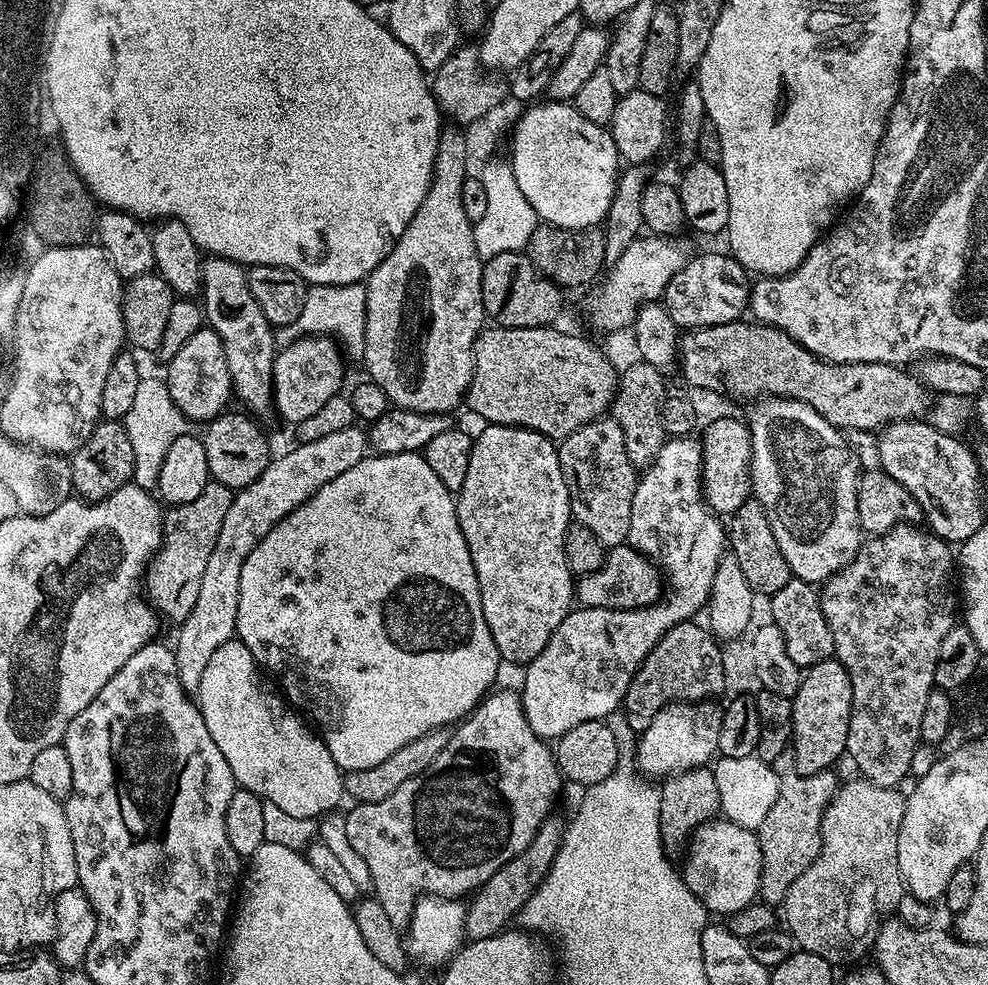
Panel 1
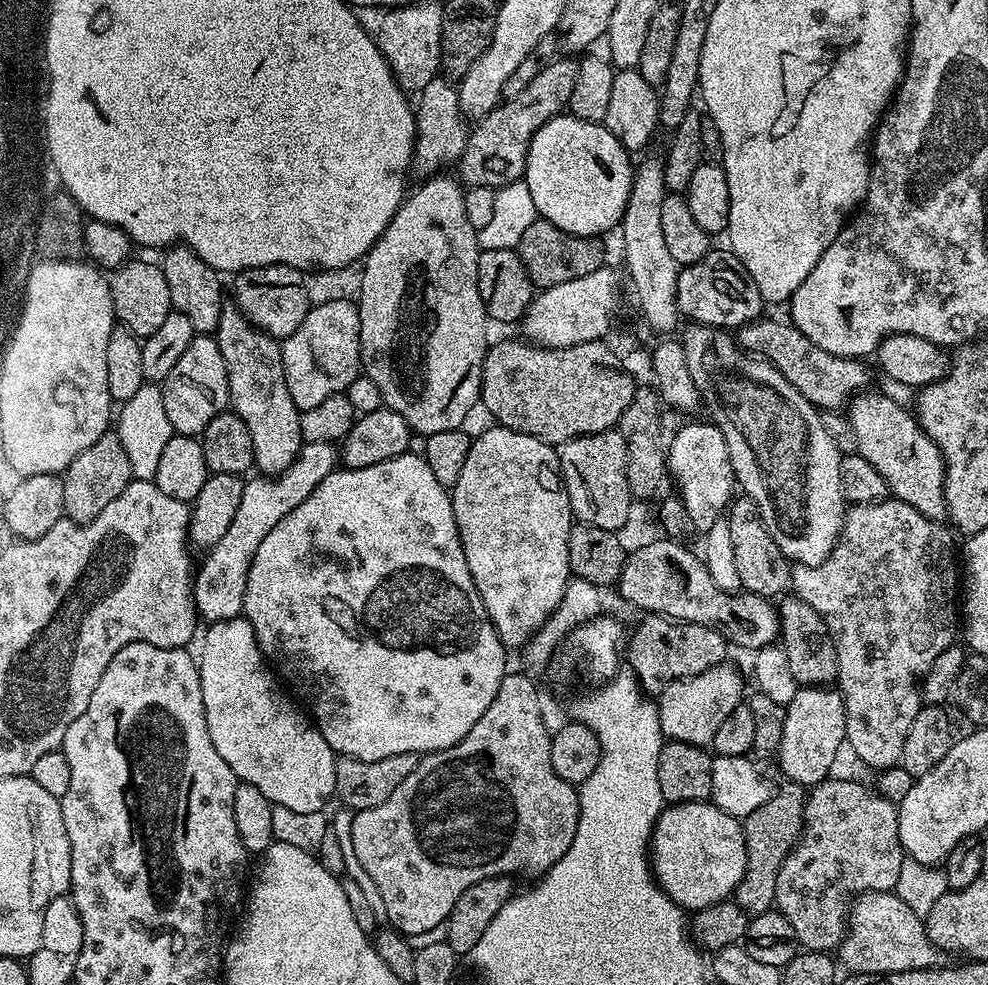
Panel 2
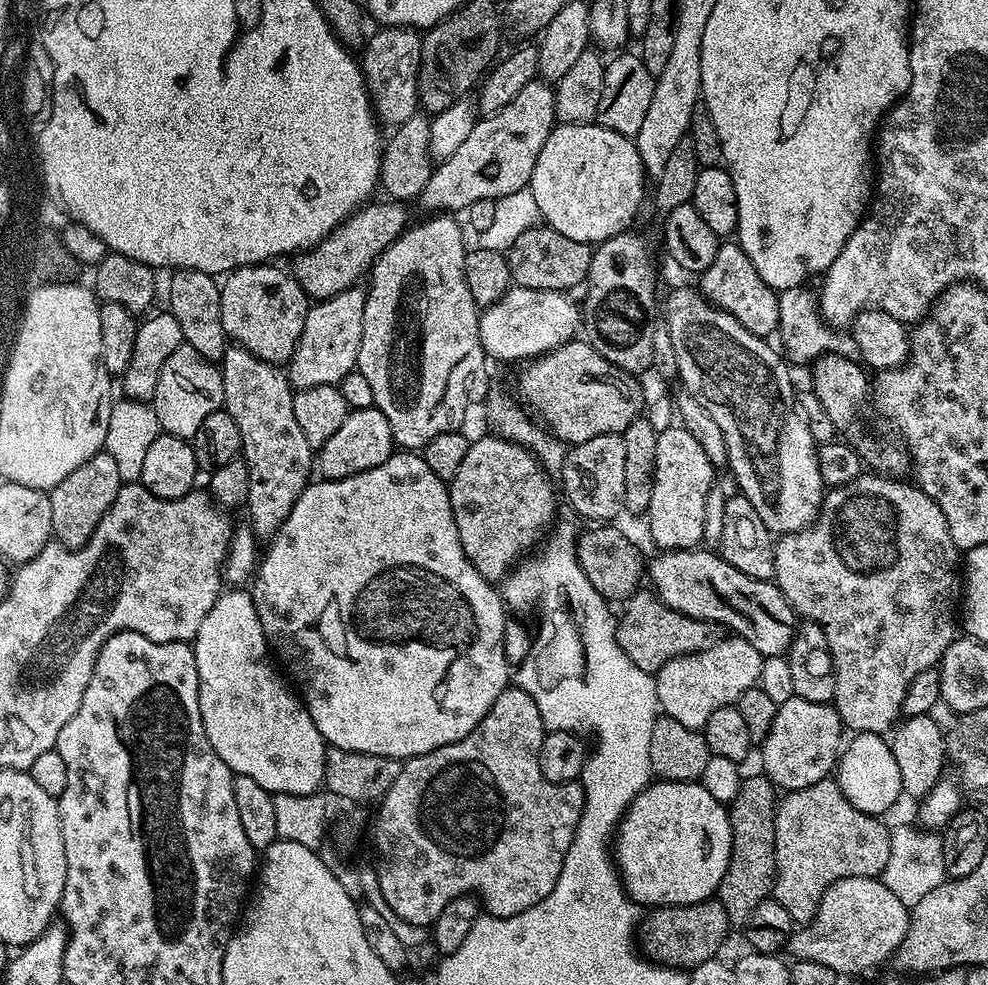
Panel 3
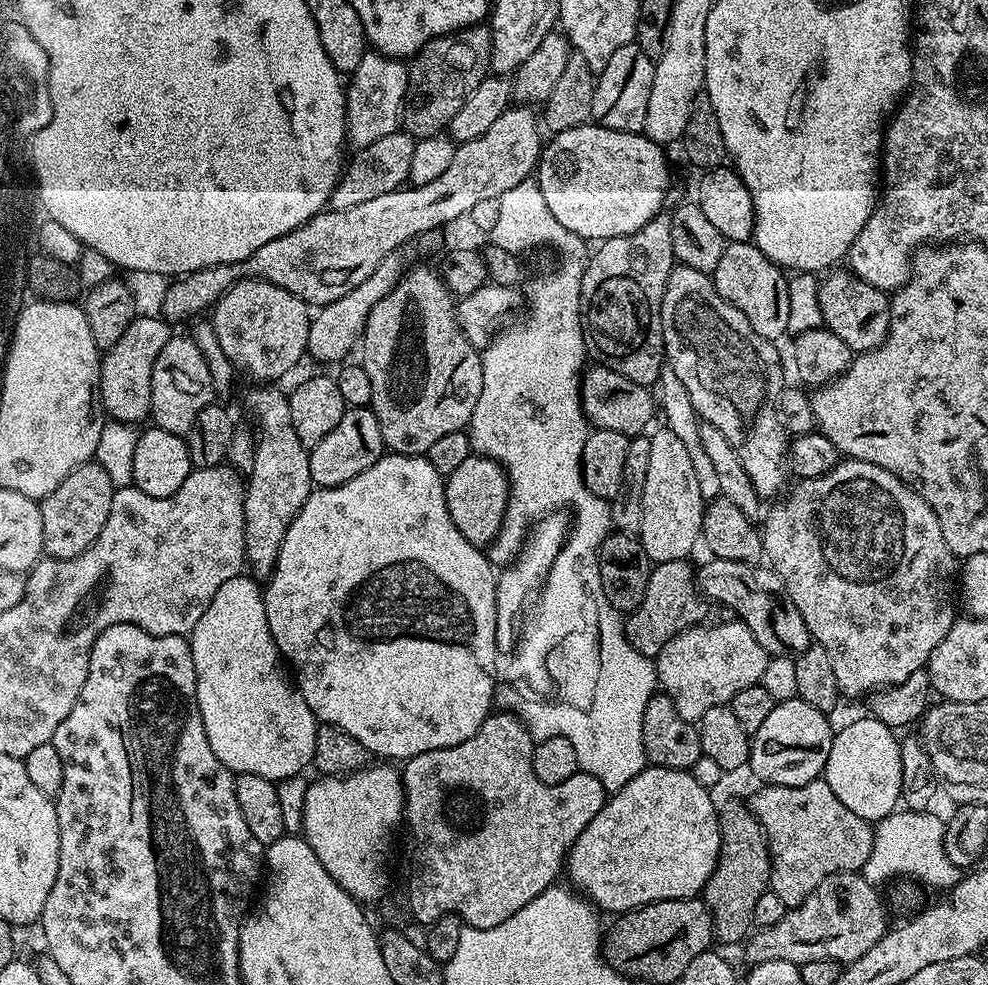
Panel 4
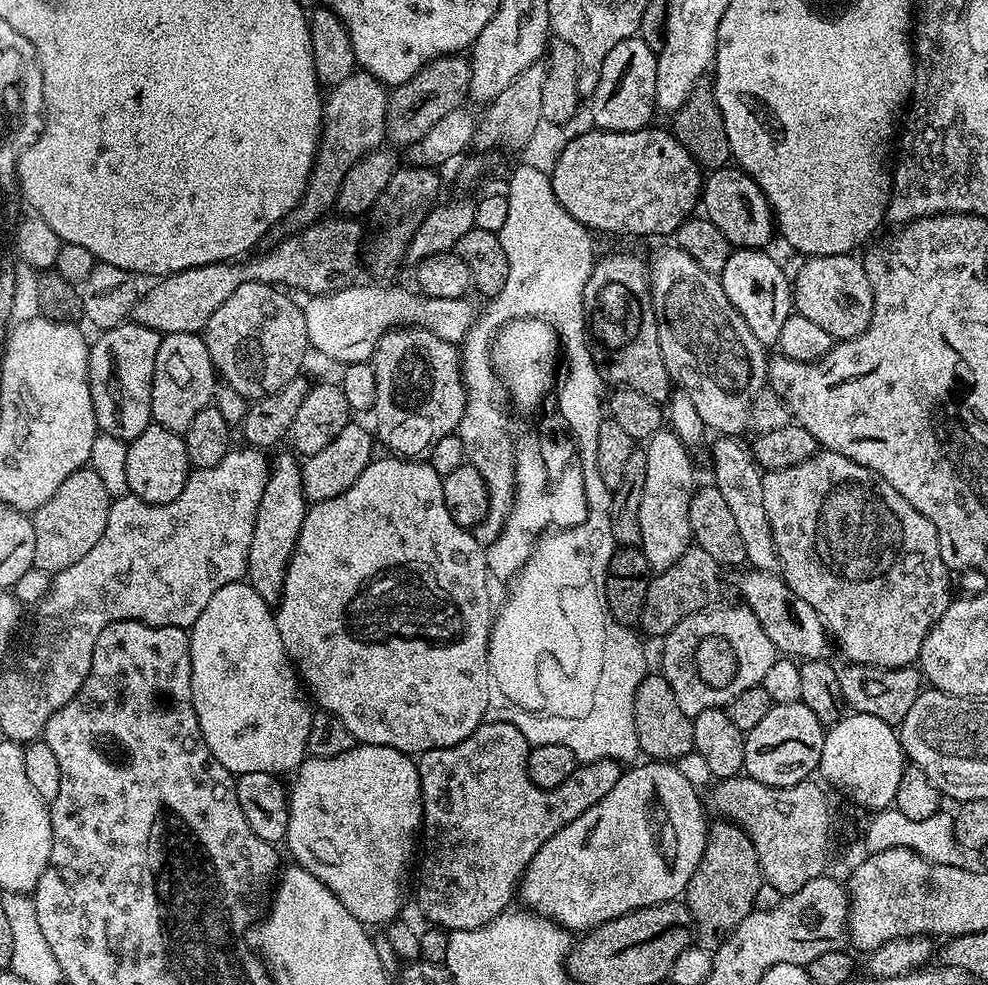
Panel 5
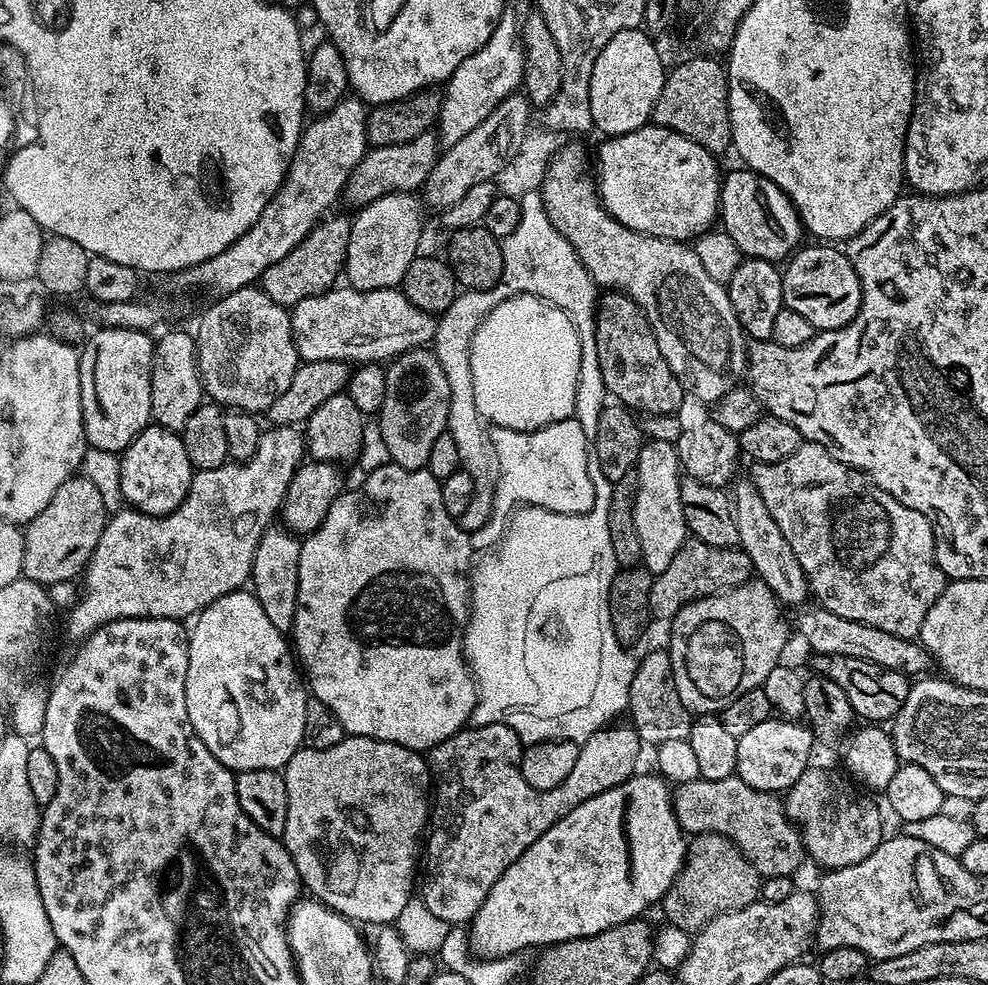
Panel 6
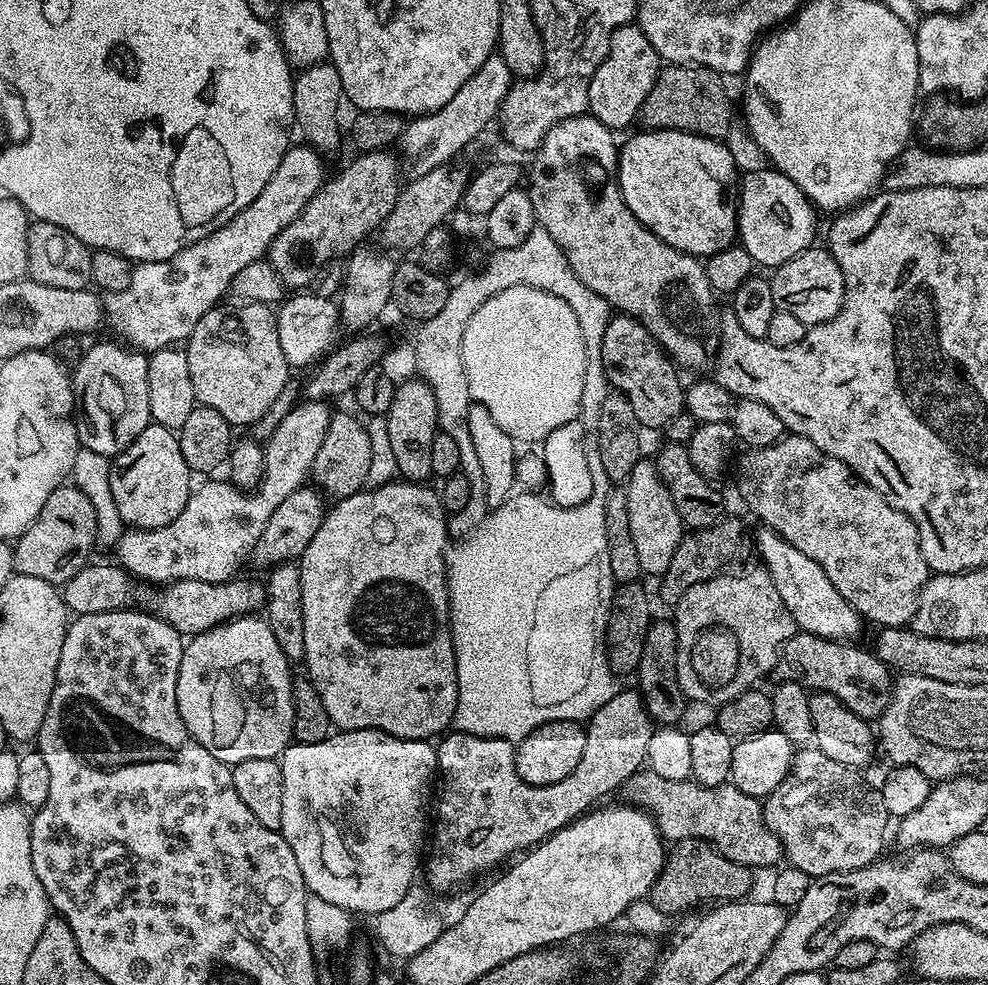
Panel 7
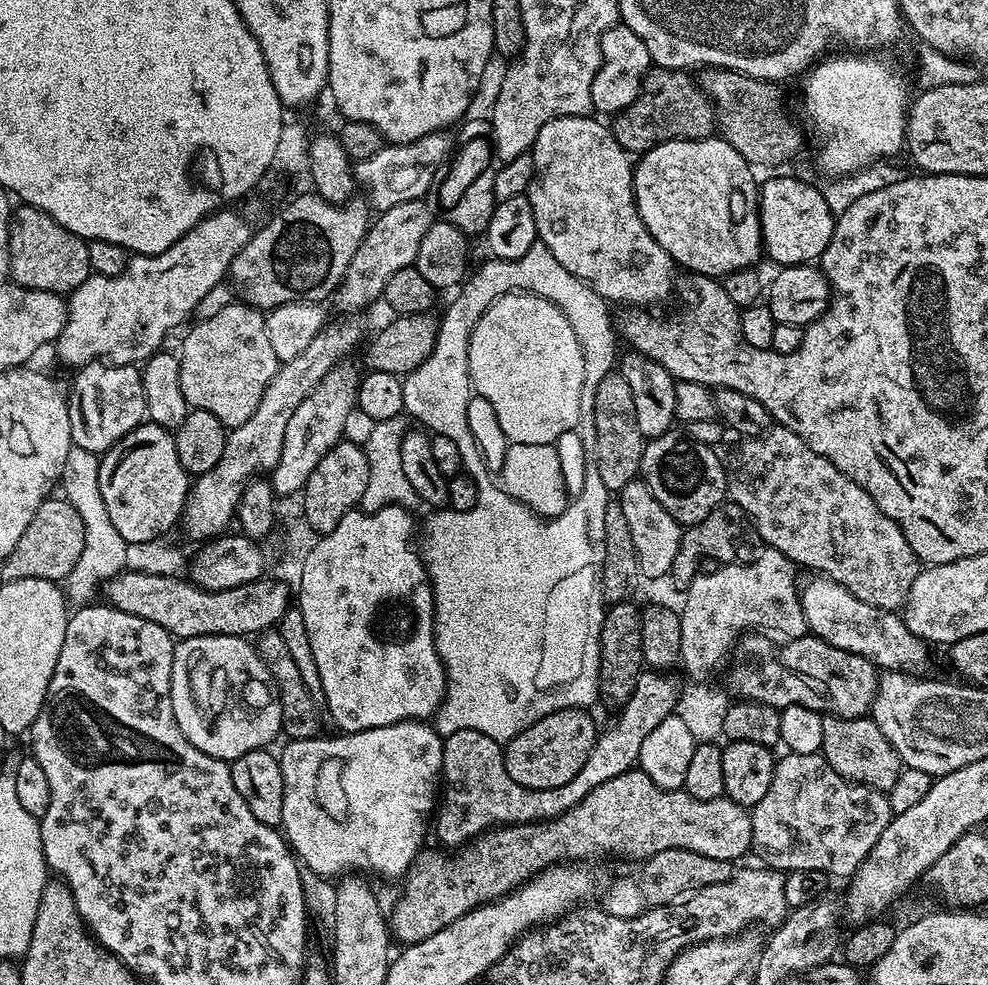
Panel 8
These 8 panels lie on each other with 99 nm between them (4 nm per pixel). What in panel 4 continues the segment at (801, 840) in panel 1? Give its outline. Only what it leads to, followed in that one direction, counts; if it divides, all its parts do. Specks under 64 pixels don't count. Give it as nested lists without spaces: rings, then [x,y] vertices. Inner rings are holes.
[[[728,800],[718,808],[720,817],[720,853],[714,874],[706,882],[702,899],[712,912],[712,930],[717,941],[736,944],[753,931],[754,902],[769,891],[772,883],[772,855],[768,852],[768,839],[752,813],[751,807],[740,800]]]

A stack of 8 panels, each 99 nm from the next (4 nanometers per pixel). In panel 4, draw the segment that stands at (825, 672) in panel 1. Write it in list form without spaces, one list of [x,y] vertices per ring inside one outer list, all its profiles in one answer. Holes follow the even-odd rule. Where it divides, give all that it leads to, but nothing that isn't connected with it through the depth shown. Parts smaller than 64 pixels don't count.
[[[800,699],[782,700],[770,710],[766,722],[751,733],[752,753],[748,764],[754,775],[764,784],[778,786],[806,786],[806,782],[817,779],[823,773],[830,755],[834,727],[825,713],[810,702]]]

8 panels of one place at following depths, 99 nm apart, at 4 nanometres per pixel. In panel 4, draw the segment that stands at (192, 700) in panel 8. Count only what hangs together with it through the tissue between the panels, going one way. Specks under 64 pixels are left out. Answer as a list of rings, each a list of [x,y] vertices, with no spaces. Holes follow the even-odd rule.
[[[248,574],[230,578],[230,582],[224,583],[218,594],[210,598],[206,614],[198,618],[190,633],[190,643],[196,671],[196,701],[210,750],[214,750],[216,757],[233,774],[258,774],[273,782],[301,775],[314,758],[318,721],[282,663],[280,651],[270,634],[270,622],[266,622],[261,585]]]

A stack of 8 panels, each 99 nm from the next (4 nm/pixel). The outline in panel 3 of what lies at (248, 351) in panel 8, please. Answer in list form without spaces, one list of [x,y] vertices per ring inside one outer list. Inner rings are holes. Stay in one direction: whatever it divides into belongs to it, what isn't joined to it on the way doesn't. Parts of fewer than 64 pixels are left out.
[[[265,262],[263,264],[248,264],[245,268],[235,268],[233,272],[227,273],[223,277],[220,284],[220,301],[222,302],[222,326],[226,330],[229,341],[233,345],[250,350],[250,354],[254,354],[258,358],[262,358],[266,362],[275,364],[277,366],[287,365],[291,360],[294,350],[298,346],[298,338],[302,338],[302,326],[306,326],[306,314],[310,307],[310,297],[304,293],[302,286],[296,281],[296,277],[292,275],[291,271],[285,270],[284,272],[280,268],[271,268],[271,263]]]

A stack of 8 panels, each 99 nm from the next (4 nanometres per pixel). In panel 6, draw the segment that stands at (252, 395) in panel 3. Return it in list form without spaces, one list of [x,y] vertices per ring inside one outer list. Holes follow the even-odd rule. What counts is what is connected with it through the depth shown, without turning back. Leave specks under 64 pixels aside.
[[[269,526],[254,550],[250,591],[258,598],[266,618],[279,632],[291,633],[298,606],[298,558],[301,541],[283,526]]]

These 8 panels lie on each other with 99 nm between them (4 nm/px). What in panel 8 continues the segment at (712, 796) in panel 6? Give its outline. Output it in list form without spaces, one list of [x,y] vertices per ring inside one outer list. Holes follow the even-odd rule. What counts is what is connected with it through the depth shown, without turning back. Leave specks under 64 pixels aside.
[[[639,767],[617,774],[596,786],[578,806],[570,806],[552,820],[535,820],[533,824],[506,824],[491,829],[475,840],[463,845],[458,854],[447,851],[421,851],[412,863],[407,876],[403,877],[404,893],[396,904],[396,913],[390,916],[390,932],[401,940],[401,945],[417,944],[450,926],[470,910],[481,908],[491,900],[500,900],[509,892],[521,888],[540,872],[555,864],[588,862],[599,856],[629,856],[635,862],[643,862],[658,850],[694,850],[694,854],[706,854],[706,858],[740,862],[744,855],[752,852],[752,814],[738,802],[722,795],[709,800],[699,800],[681,789],[666,790],[658,786]]]

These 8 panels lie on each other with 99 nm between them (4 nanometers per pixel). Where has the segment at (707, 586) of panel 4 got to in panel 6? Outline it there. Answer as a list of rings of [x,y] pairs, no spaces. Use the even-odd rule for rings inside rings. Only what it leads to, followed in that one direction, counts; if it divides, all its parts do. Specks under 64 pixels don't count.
[[[804,606],[799,609],[794,620],[794,628],[800,631],[800,636],[813,648],[816,656],[845,656],[846,658],[862,658],[866,662],[874,662],[883,668],[889,668],[895,672],[900,672],[909,678],[920,678],[925,675],[928,667],[933,667],[934,661],[931,654],[915,639],[907,640],[898,638],[894,634],[886,634],[886,630],[878,630],[874,626],[866,626],[862,622],[854,622],[850,618],[838,618],[838,614],[830,614],[830,610],[819,606]]]

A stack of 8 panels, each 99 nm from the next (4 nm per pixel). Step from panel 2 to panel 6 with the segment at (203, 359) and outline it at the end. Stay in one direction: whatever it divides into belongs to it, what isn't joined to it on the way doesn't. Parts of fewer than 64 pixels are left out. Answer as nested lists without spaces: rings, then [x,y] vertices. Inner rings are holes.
[[[191,331],[168,332],[155,341],[152,350],[152,373],[150,374],[150,406],[152,420],[164,428],[182,430],[186,418],[198,410],[205,399],[204,387],[196,361],[196,338]]]

